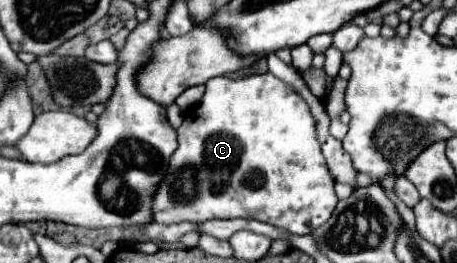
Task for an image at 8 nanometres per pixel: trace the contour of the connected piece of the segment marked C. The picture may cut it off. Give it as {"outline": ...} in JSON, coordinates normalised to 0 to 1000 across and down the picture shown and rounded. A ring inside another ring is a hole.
{"outline":[[[595,278],[534,300],[455,300],[433,407],[403,437],[389,483],[389,567],[372,597],[372,658],[333,749],[337,848],[446,848],[466,833],[560,833],[643,894],[674,894],[713,848],[740,772],[731,673],[718,650],[691,521],[691,452],[639,323]]]}

